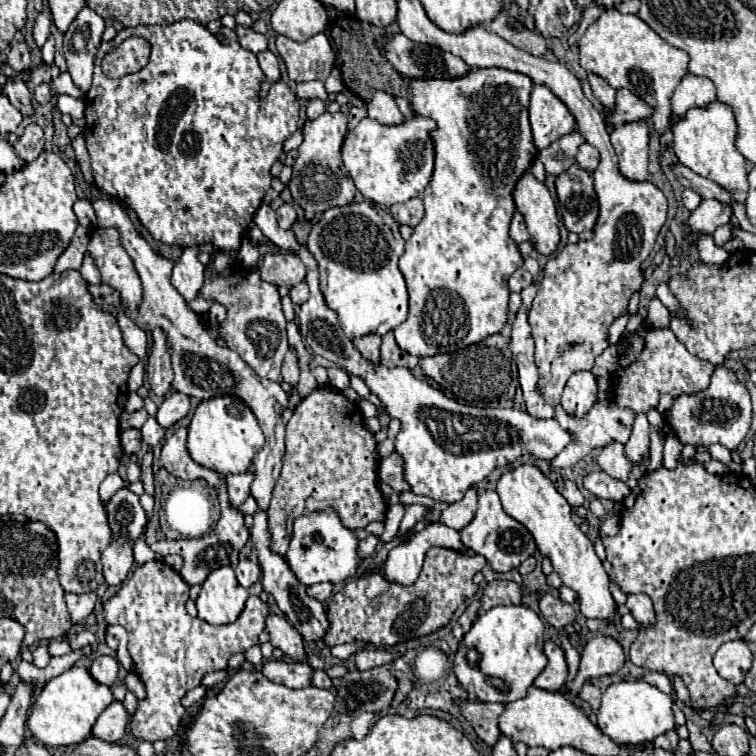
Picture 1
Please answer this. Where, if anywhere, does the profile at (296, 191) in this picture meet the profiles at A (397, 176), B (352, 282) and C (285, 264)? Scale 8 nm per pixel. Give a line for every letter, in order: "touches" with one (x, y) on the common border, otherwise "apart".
A: touches (343, 163)
B: touches (337, 206)
C: apart

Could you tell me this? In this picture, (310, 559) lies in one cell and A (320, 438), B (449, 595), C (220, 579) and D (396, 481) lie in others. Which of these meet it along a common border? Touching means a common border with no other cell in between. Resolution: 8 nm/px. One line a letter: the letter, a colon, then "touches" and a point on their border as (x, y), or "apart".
A: touches (336, 511)
B: touches (348, 580)
C: apart
D: apart

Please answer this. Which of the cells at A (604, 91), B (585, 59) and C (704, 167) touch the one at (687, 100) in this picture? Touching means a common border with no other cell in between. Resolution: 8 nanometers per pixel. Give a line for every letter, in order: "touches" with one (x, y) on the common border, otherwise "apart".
A: apart
B: touches (674, 91)
C: touches (697, 107)

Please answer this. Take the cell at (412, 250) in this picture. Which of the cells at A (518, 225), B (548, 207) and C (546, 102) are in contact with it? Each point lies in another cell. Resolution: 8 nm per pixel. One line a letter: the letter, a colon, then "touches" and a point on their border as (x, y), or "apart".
A: touches (509, 230)
B: touches (514, 188)
C: touches (529, 120)

